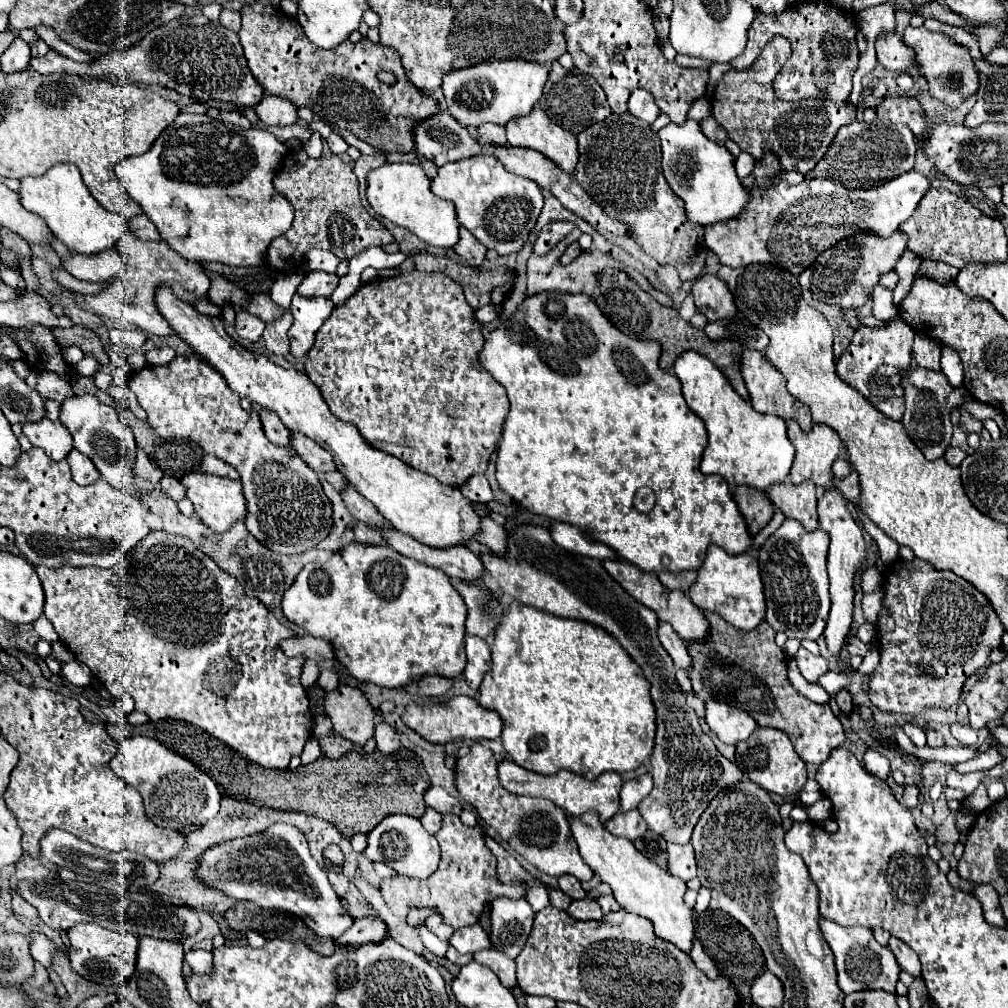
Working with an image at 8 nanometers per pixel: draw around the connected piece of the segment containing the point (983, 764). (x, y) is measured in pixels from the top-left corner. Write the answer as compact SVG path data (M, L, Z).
M991 748L985 754L979 754L967 762L963 762L963 764L957 764L957 772L967 774L967 772L975 772L975 770L989 770L1004 760L1005 758L999 752L999 748Z

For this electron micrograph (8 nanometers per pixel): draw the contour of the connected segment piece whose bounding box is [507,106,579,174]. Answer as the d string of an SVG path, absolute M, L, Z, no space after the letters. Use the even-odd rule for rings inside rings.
M535 106L527 116L507 122L507 140L513 146L527 146L545 154L569 174L577 166L579 152L575 134L551 122L539 106Z

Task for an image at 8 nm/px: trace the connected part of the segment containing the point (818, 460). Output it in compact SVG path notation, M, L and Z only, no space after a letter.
M791 420L791 422L787 422L787 436L789 436L791 444L795 446L795 462L793 462L793 468L791 468L791 474L789 474L789 480L793 484L801 484L803 480L813 480L817 486L823 486L823 488L860 490L859 478L855 470L852 470L851 474L843 480L835 480L835 476L831 472L831 464L835 462L837 456L841 456L843 446L841 446L841 440L837 438L837 432L833 432L829 426L813 424L811 432L803 432L801 426Z

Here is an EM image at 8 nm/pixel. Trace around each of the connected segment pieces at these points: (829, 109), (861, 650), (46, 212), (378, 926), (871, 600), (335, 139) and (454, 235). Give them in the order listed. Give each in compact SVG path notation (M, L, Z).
M773 36L751 68L723 74L721 86L715 86L711 106L713 118L727 130L727 138L737 142L741 150L753 154L757 160L765 150L773 150L781 158L785 170L807 174L825 156L835 130L853 122L855 106L849 102L815 102L811 104L811 110L793 110L793 104L783 104L773 92L773 80L789 58L791 42L783 36Z
M849 636L849 638L845 640L845 646L847 646L849 654L859 654L859 656L863 656L863 654L867 652L867 646L865 646L857 636Z
M57 164L47 170L39 178L23 178L21 180L21 204L41 216L53 234L73 252L77 254L97 254L113 248L121 236L127 232L127 220L115 212L105 210L95 198L89 194L87 186L81 180L81 172L73 164Z
M357 918L353 928L335 940L339 948L347 948L351 944L367 944L381 942L389 938L389 928L381 918Z
M879 586L873 594L865 594L865 596L863 596L863 612L865 612L865 618L874 626L877 625L881 598L883 598L883 590L881 590L881 586Z
M335 132L327 138L327 144L329 144L329 148L331 148L333 154L343 154L343 152L347 152L347 148L349 148L349 144L347 144L339 134L335 134Z
M383 164L375 168L367 176L367 198L371 208L383 216L385 220L407 228L415 236L419 236L429 246L437 248L453 248L459 240L459 222L455 214L455 206L449 200L441 200L431 194L431 180L425 176L419 164Z

